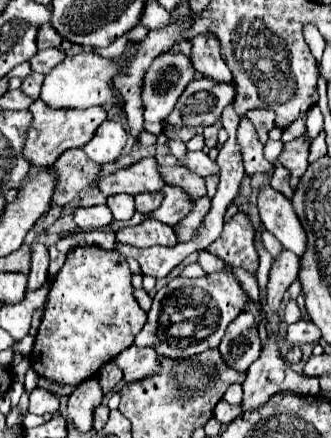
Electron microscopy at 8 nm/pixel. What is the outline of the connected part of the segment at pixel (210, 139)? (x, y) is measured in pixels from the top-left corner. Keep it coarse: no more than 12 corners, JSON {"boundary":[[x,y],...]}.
{"boundary":[[212,124],[202,130],[206,146],[218,146],[218,130],[222,124]]}

